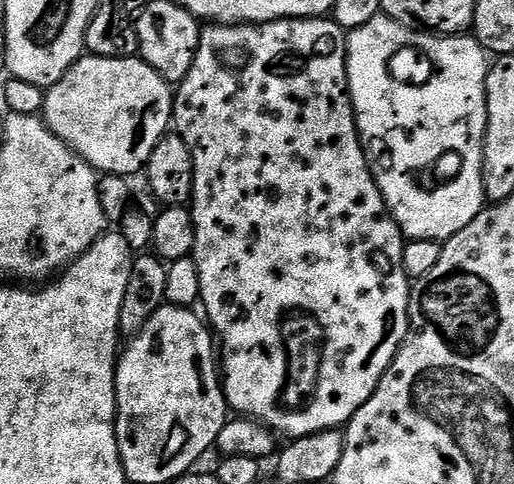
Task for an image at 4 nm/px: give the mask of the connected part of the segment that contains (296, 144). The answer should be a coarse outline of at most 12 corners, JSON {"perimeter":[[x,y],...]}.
{"perimeter":[[330,17],[199,31],[173,94],[236,415],[346,427],[405,239]]}

